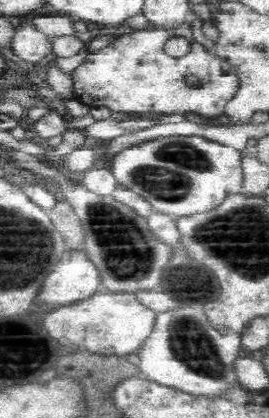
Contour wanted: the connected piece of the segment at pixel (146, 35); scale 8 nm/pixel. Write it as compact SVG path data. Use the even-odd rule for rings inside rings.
M191 18L180 23L172 29L155 28L149 30L134 30L134 35L117 37L111 44L95 53L88 53L84 61L70 71L73 79L73 97L88 105L89 108L106 108L118 113L146 114L150 113L199 113L206 117L214 117L225 113L226 102L234 95L238 87L238 78L232 72L230 65L224 60L218 59L215 55L209 54L204 46L200 45L192 34ZM184 37L190 43L190 51L184 57L168 57L164 53L164 43L167 38ZM192 75L202 81L202 85L192 88L186 85L183 78Z

